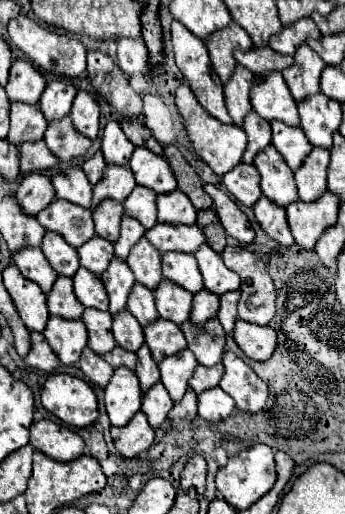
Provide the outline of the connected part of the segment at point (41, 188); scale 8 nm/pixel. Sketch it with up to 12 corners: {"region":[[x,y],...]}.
{"region":[[27,174],[17,202],[29,216],[47,208],[55,190],[43,174]]}

